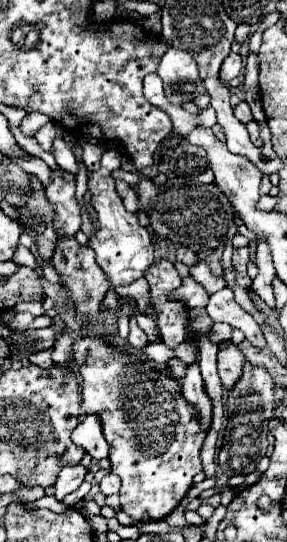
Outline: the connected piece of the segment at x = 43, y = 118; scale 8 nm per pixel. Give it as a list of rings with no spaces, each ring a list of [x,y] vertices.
[[[33,111],[33,113],[29,113],[29,115],[23,119],[23,123],[21,123],[21,131],[23,131],[25,135],[33,135],[35,129],[41,129],[43,123],[47,123],[47,121],[49,121],[49,117],[47,117],[45,113],[41,113],[41,111]]]

